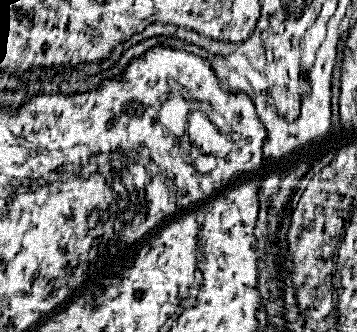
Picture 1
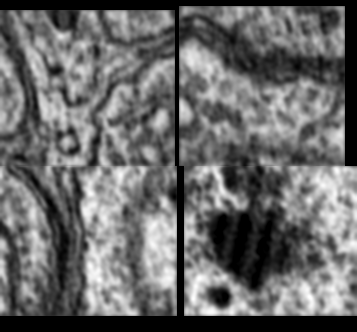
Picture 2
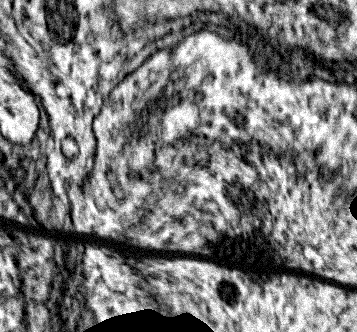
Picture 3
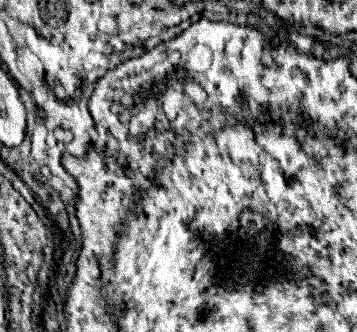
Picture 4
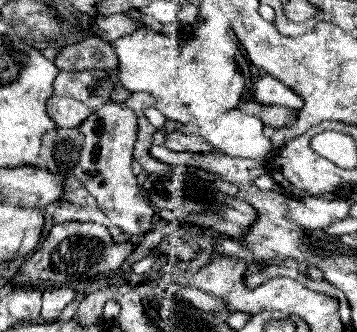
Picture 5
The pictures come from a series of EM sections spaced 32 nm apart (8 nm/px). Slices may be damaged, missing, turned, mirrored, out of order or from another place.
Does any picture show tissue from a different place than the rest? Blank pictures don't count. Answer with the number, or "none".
5

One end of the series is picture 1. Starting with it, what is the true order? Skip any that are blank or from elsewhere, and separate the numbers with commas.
1, 2, 3, 4

